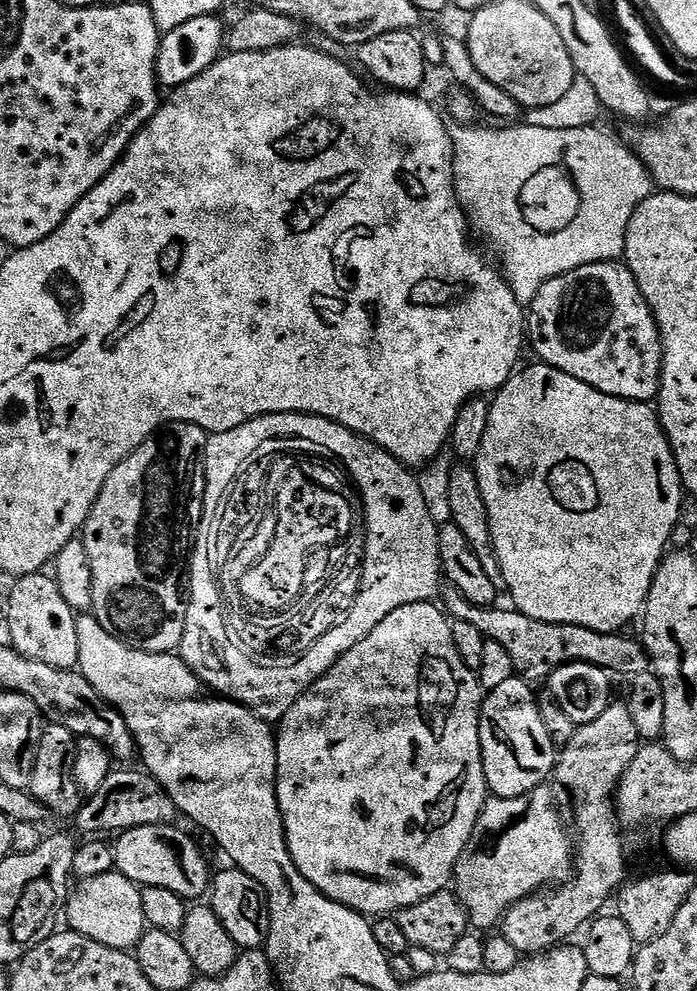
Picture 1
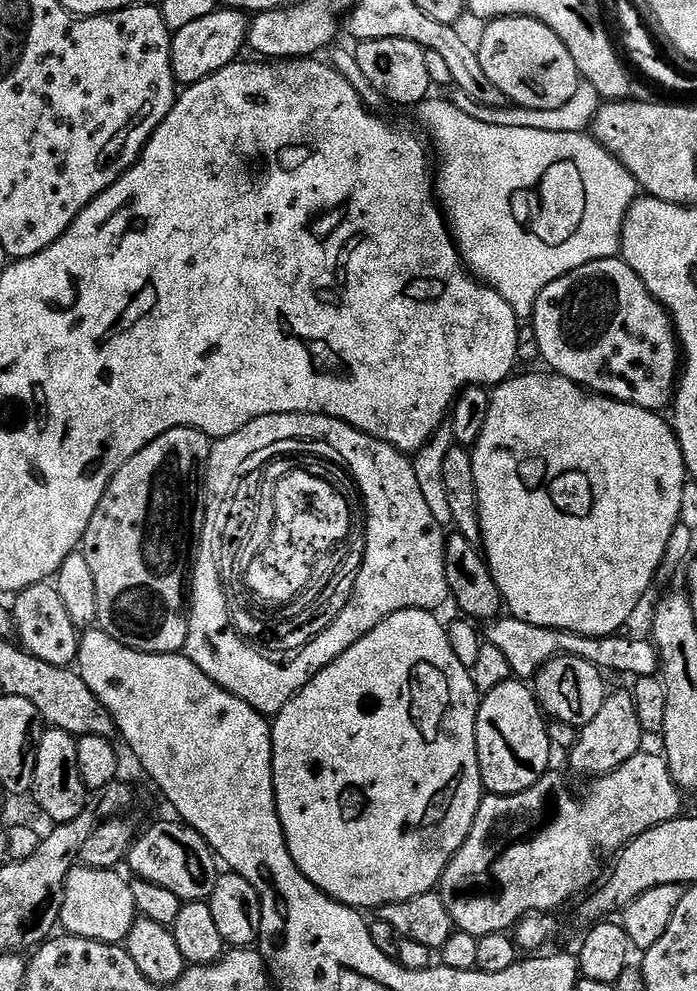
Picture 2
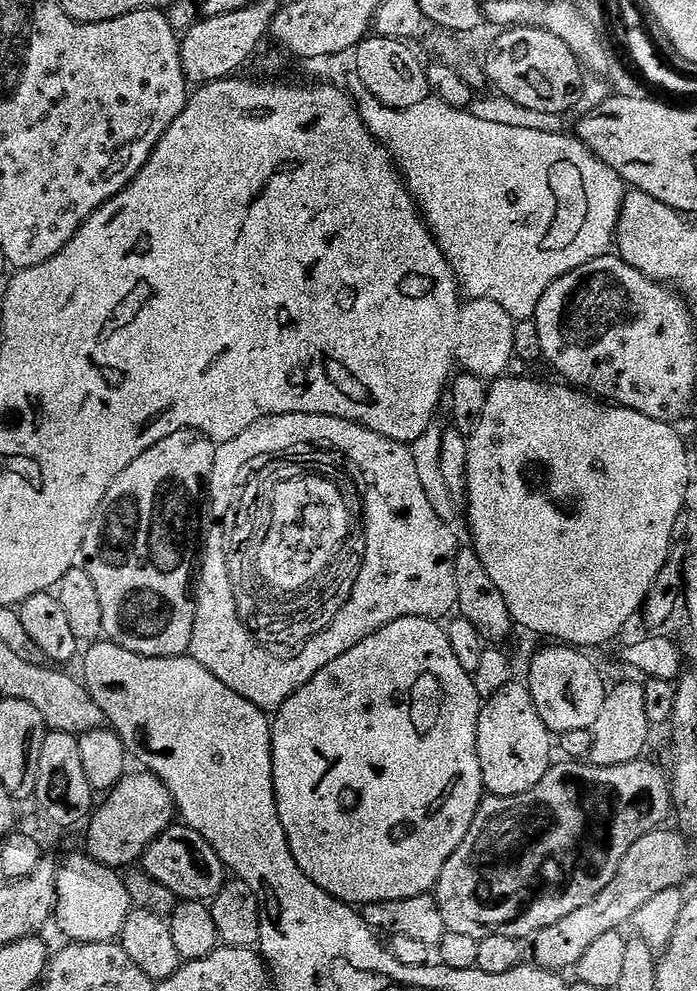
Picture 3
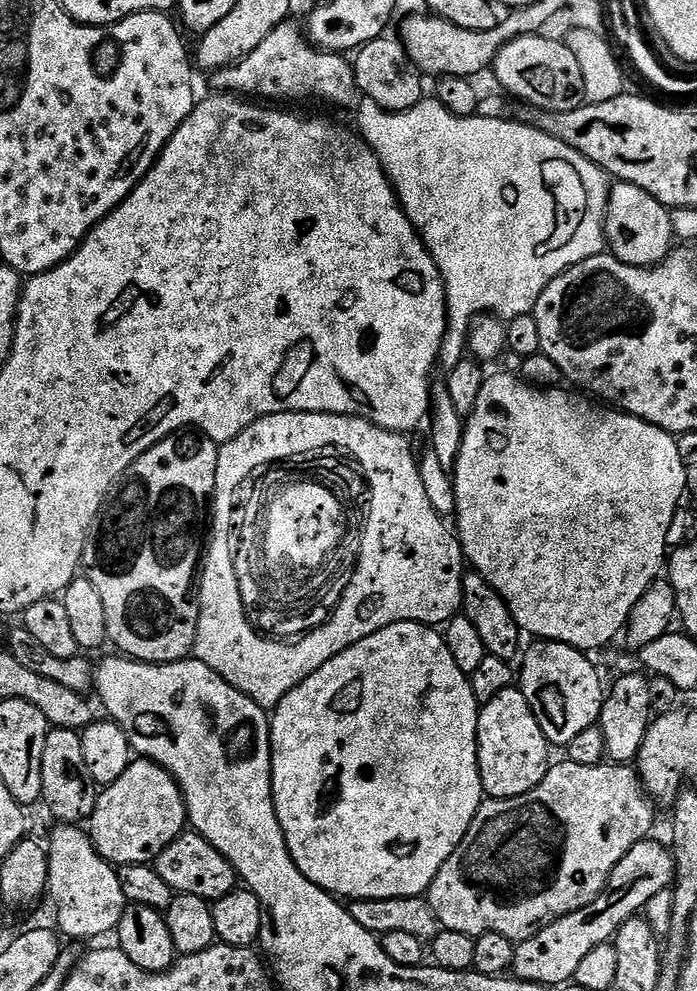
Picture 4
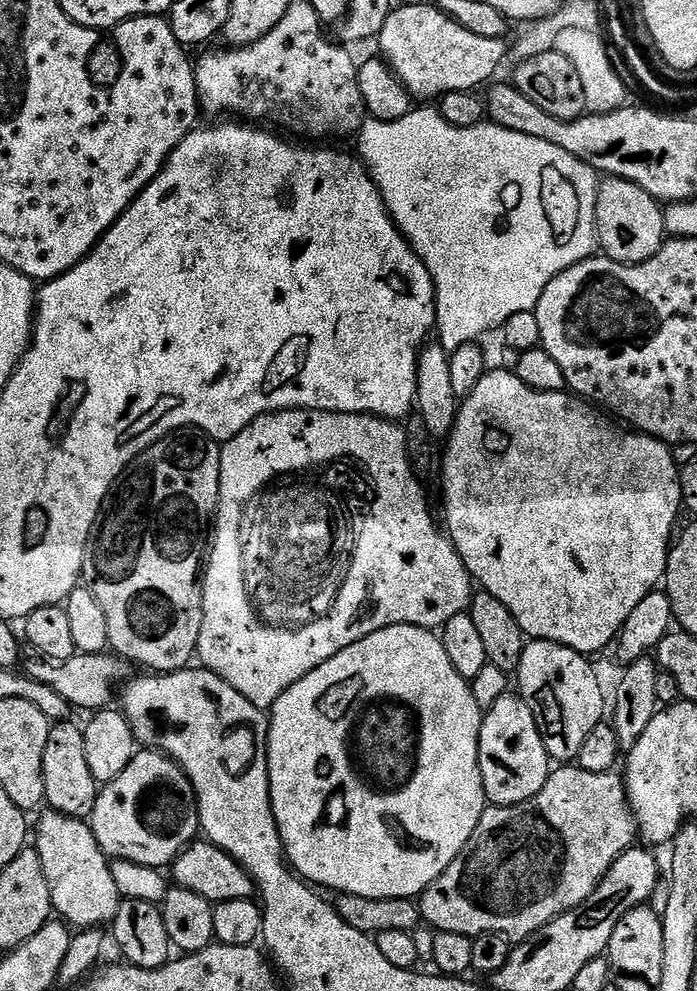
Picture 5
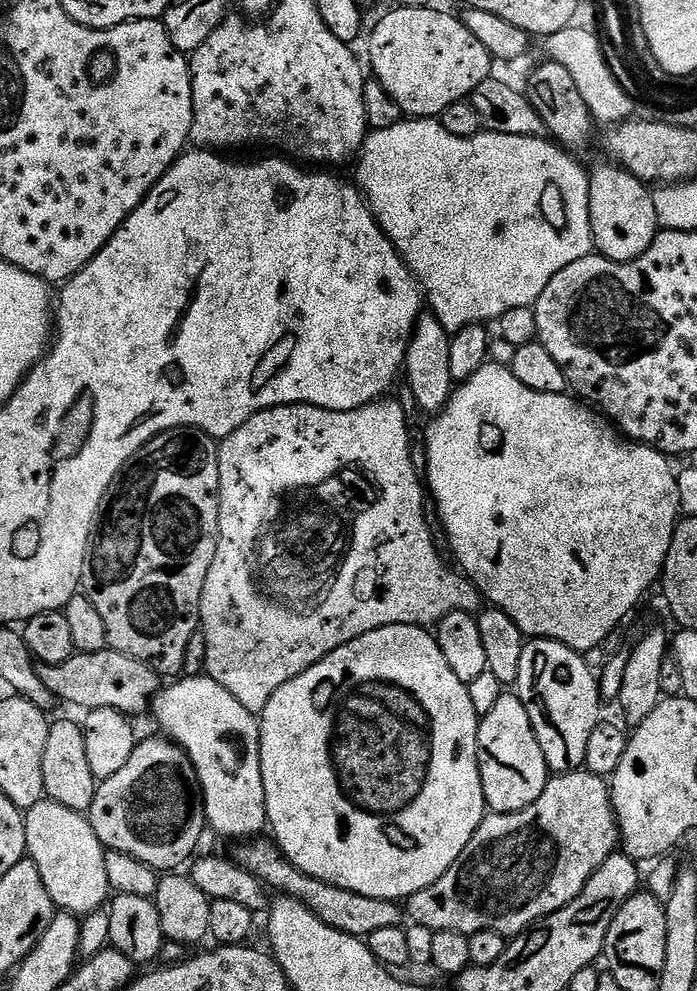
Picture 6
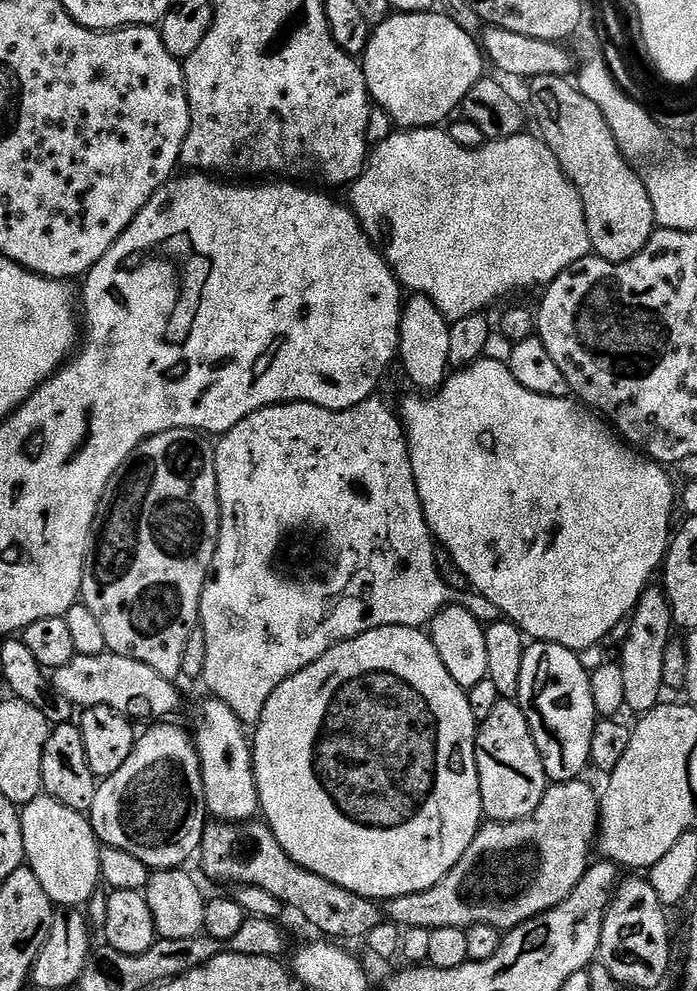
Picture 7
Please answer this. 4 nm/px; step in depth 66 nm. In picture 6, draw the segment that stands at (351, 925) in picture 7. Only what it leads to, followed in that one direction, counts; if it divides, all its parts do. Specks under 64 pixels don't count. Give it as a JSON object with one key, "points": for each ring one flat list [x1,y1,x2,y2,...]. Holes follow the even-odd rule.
{"points":[[249,838,237,843,235,848,234,860,237,864,250,874,254,874,269,889,277,888,277,893,293,896,295,900,302,901,322,923,334,930,342,930,351,936,367,938,377,930,401,927,405,919,405,909,395,900,366,898,362,894,354,894,350,890,342,890,338,886,308,876,302,870,295,868,271,839]]}

